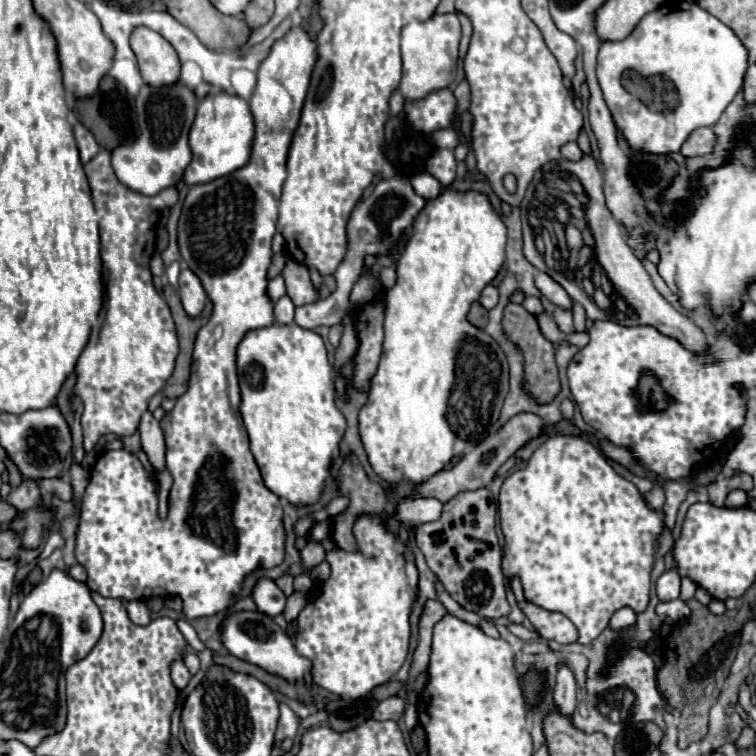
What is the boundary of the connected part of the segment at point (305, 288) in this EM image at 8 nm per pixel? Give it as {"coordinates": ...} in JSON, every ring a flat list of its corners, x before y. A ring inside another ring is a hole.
{"coordinates":[[288,262,286,268,282,270,282,276,286,280,286,294,292,298,294,306,296,304,312,304,316,302,318,290,314,288,312,280,308,278,308,268,300,262]]}

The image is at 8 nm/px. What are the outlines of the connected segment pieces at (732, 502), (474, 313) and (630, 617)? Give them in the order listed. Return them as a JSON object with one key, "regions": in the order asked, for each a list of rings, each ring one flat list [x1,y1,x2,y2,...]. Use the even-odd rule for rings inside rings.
{"regions":[[[734,490,734,492,730,492,728,498,726,498,726,506,728,506,728,508,742,508,742,506,746,504,746,500,748,500,746,492]],[[474,302,472,308,470,308,470,314,468,314,468,320,478,326,478,328,484,328,486,322,488,322,488,312,486,308,480,304,480,302]],[[620,608,616,614,614,614,614,628,626,628,630,624,634,624,636,620,636,614,630,610,630,608]]]}

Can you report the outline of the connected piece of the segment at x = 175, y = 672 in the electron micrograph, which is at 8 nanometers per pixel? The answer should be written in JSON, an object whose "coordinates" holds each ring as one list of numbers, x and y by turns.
{"coordinates":[[178,660,178,664,174,664,174,668,170,668,172,670,172,680,174,680,174,686,178,688,178,690,184,690,186,688,186,684,190,682,190,672,188,672,188,668,186,668,186,664,182,662,182,660]]}

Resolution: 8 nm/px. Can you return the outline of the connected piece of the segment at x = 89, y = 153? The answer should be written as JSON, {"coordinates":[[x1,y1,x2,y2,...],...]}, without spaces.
{"coordinates":[[80,122,74,124,74,136,76,136,78,150,80,150,80,160,82,160,82,164,86,164,88,160,92,160,98,154,100,146,98,146,96,138,92,136,92,132,88,128,84,128]]}

